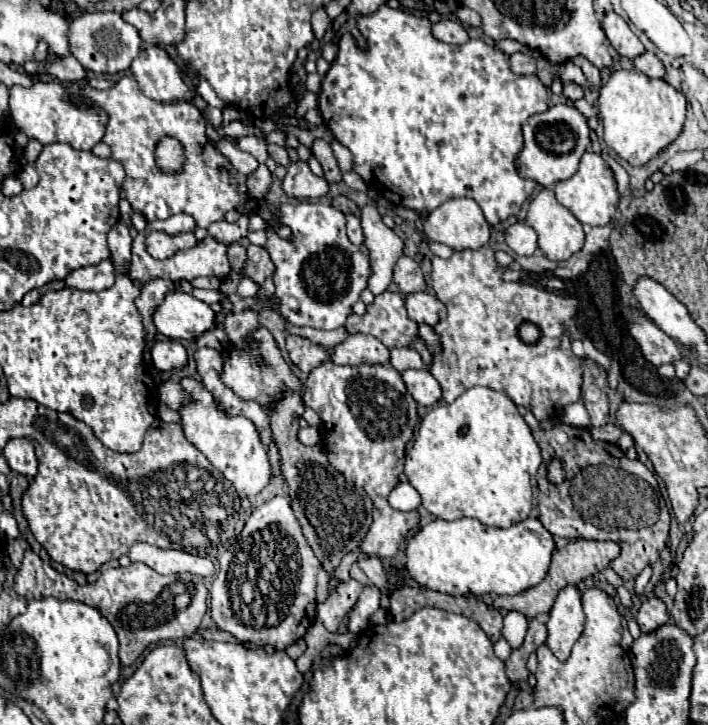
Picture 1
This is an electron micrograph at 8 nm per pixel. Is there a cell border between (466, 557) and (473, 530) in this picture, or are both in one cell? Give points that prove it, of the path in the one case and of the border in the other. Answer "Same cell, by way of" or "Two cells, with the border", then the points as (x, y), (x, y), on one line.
Same cell, by way of (471, 544)

